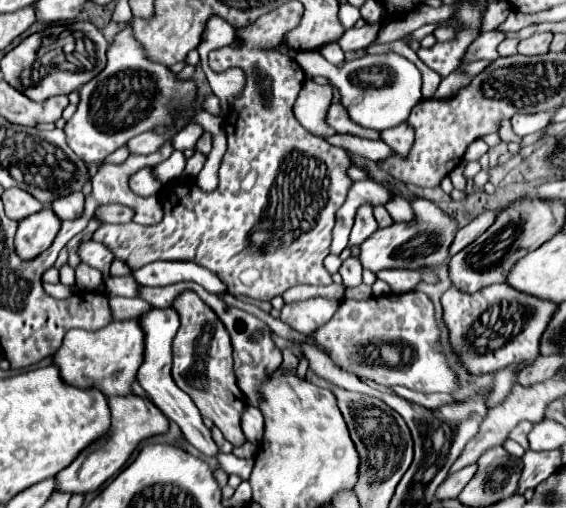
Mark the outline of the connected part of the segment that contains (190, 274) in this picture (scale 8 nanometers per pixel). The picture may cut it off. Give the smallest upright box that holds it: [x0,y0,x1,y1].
[133,261,227,294]

